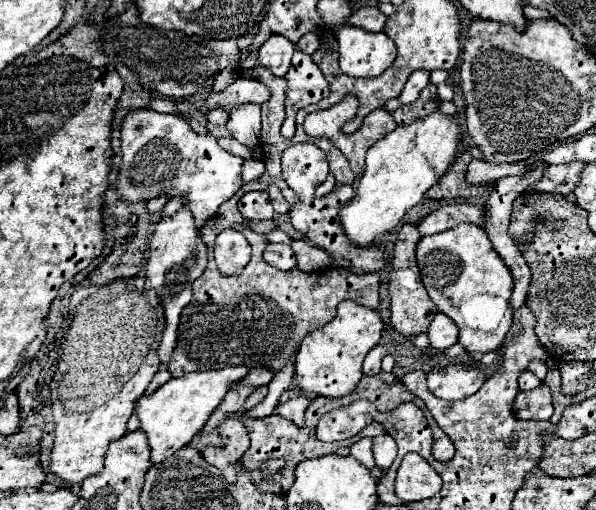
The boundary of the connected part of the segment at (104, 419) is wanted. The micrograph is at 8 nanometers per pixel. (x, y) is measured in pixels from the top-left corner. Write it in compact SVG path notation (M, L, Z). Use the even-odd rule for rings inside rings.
M156 350L144 358L140 370L124 384L124 390L112 398L112 402L104 402L104 406L98 406L96 410L60 410L60 400L54 396L52 410L54 410L54 446L50 452L50 470L66 484L80 486L84 478L96 476L102 472L104 466L104 452L112 440L118 440L126 434L126 422L132 416L134 402L144 394L148 382L158 372L160 360Z

